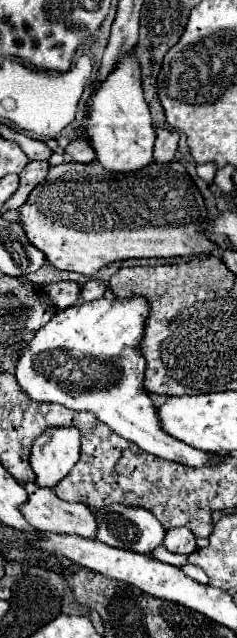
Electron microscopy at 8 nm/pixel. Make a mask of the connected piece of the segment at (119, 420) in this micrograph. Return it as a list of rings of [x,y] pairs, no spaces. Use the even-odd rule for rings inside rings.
[[[136,296],[136,298],[130,298],[130,300],[98,298],[98,300],[94,300],[94,302],[74,304],[74,306],[66,308],[66,310],[56,312],[56,314],[52,316],[52,320],[50,320],[46,326],[42,326],[42,328],[34,334],[34,338],[26,344],[26,348],[24,348],[22,354],[20,354],[20,360],[16,362],[16,380],[18,380],[18,384],[20,384],[20,390],[22,390],[28,398],[32,398],[32,400],[36,400],[36,402],[54,402],[54,404],[62,404],[62,406],[66,406],[66,408],[70,408],[70,410],[78,410],[78,412],[80,412],[80,410],[88,410],[88,412],[92,412],[98,420],[102,420],[104,424],[108,424],[118,436],[122,436],[122,438],[134,442],[134,444],[140,446],[144,452],[154,454],[154,456],[158,456],[158,458],[164,458],[164,460],[182,464],[182,466],[186,466],[186,468],[206,468],[206,466],[214,466],[218,460],[216,460],[216,456],[214,456],[212,452],[200,452],[198,448],[192,448],[192,446],[188,446],[188,444],[184,444],[184,442],[180,442],[180,440],[168,436],[168,434],[162,432],[162,428],[160,428],[156,408],[152,406],[152,400],[150,400],[148,394],[144,392],[144,382],[142,382],[142,378],[144,378],[144,358],[142,358],[140,350],[138,350],[138,344],[140,344],[140,338],[142,338],[142,334],[144,334],[144,322],[146,322],[146,318],[148,318],[148,302],[146,302],[144,298],[138,298],[138,296]],[[78,354],[90,356],[90,364],[78,364],[78,362],[80,362]]]

